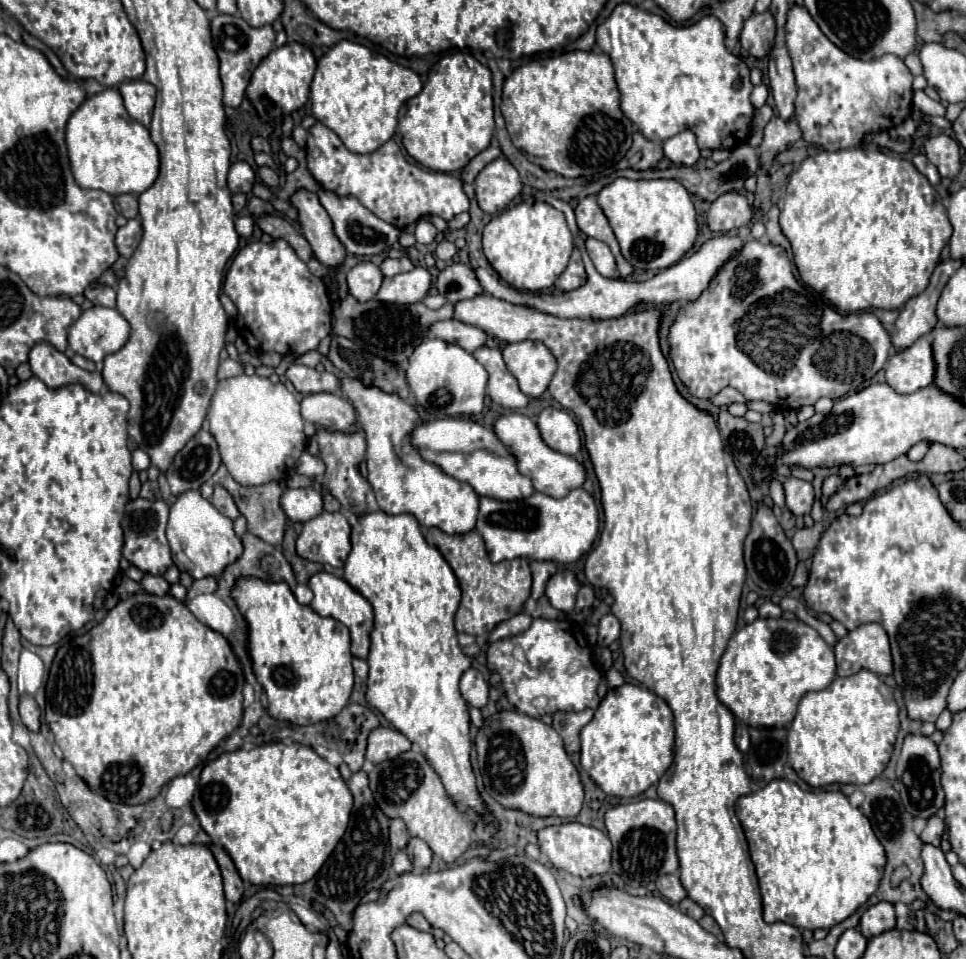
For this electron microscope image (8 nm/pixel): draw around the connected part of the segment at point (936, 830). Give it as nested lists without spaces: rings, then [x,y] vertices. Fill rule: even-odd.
[[[931,817],[931,821],[927,821],[927,827],[919,837],[921,837],[923,843],[939,847],[941,835],[943,835],[943,819],[941,817]]]

